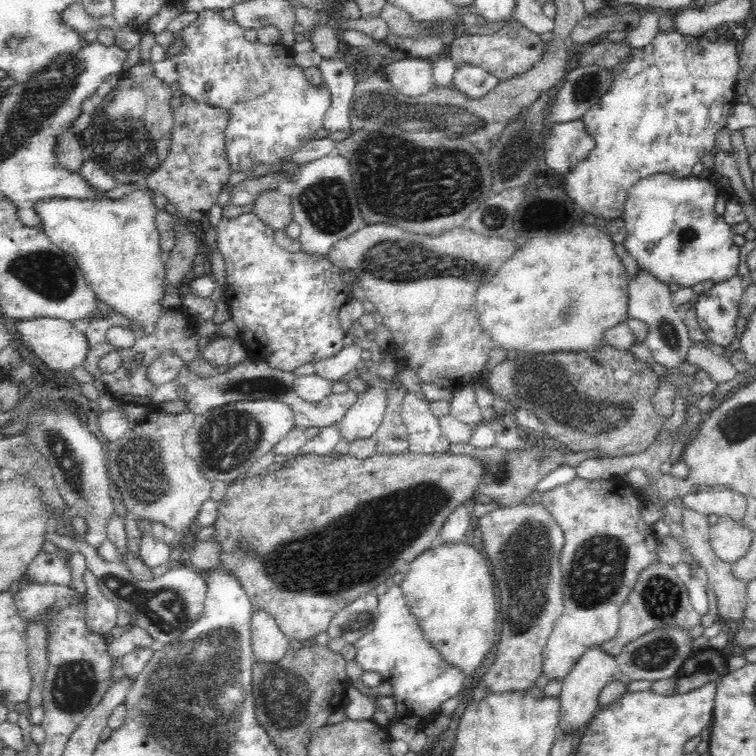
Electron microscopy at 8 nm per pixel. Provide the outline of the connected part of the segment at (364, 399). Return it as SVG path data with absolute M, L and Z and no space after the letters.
M376 386L366 389L338 422L340 438L351 443L375 436L385 416L389 392Z

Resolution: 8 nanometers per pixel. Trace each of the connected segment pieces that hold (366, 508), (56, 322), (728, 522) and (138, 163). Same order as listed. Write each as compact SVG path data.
M408 450L400 454L380 454L361 459L350 455L303 454L294 457L283 467L268 474L244 476L229 483L226 496L219 500L214 534L211 536L220 544L219 565L228 573L236 575L242 588L249 596L253 610L266 610L275 618L279 629L292 640L306 641L327 630L336 612L346 608L362 594L373 590L380 582L389 582L396 573L404 572L410 562L434 545L440 528L452 511L476 494L477 486L485 473L485 462L470 454L416 454Z
M40 318L37 320L16 321L14 328L16 328L14 336L20 335L20 338L18 338L19 344L28 346L28 349L52 370L60 370L60 372L71 374L74 368L82 367L84 360L86 360L89 343L86 335L78 328L77 323L56 318Z
M720 517L717 523L709 528L712 549L720 560L731 564L748 552L754 537L754 532L750 532L750 529L746 529L740 521L732 517Z
M140 61L137 65L121 72L118 84L102 99L91 115L91 122L80 136L70 130L57 138L55 155L59 163L70 171L78 171L86 158L98 163L110 176L119 183L137 183L142 188L145 186L146 177L152 174L163 162L169 153L171 143L171 130L174 117L169 100L174 94L168 85L154 74L154 65L144 64Z

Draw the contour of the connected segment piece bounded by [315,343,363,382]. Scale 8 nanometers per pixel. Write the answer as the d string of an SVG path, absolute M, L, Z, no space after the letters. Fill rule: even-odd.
M352 344L340 353L320 360L315 364L315 373L332 382L345 380L356 373L356 365L362 359L363 349L358 344Z

